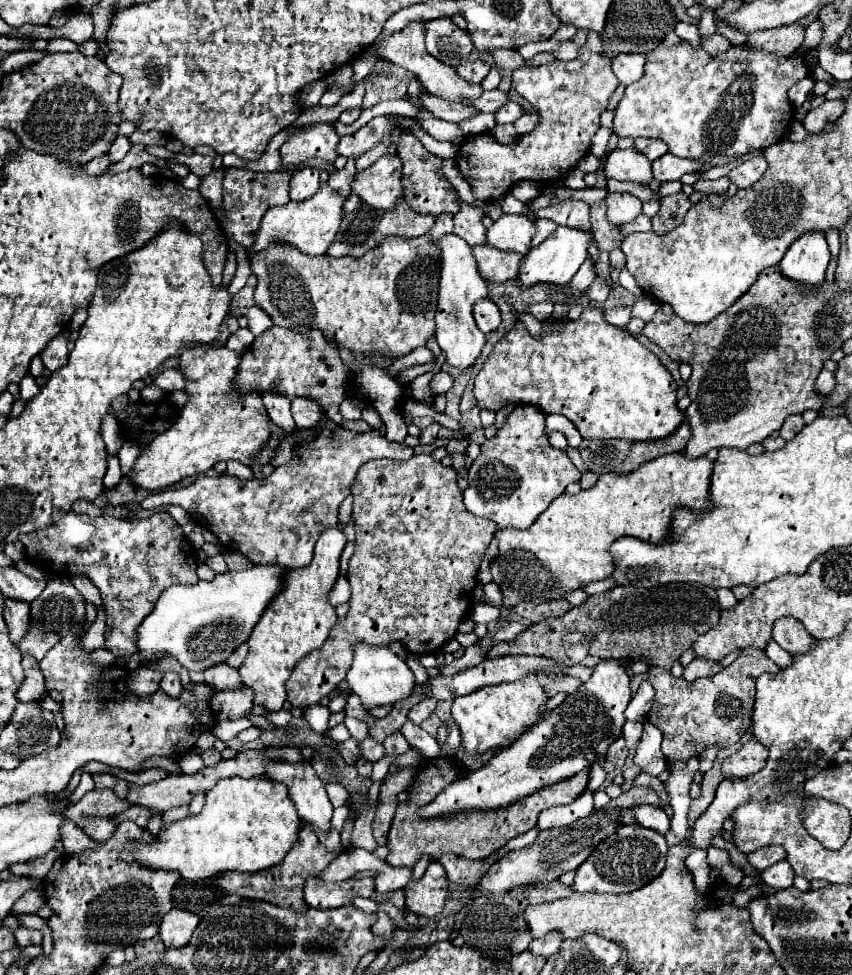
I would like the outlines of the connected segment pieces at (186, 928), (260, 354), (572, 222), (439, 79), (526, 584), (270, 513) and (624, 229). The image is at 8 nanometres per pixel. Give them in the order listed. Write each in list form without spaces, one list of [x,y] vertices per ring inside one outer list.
[[[173,908],[163,916],[159,924],[159,936],[167,948],[183,948],[189,944],[189,938],[197,924],[199,924],[197,914]]]
[[[271,326],[243,352],[233,382],[241,394],[275,392],[287,396],[289,400],[293,400],[295,396],[307,396],[311,400],[317,400],[325,412],[331,404],[339,406],[349,396],[351,382],[347,380],[347,376],[349,372],[343,366],[339,350],[329,344],[319,330],[295,334],[289,328]]]
[[[561,202],[557,206],[547,206],[543,210],[537,210],[537,218],[549,218],[557,222],[559,226],[579,228],[579,230],[591,230],[589,222],[589,206],[583,206],[583,202]]]
[[[407,24],[405,30],[393,34],[393,36],[385,36],[377,48],[377,54],[383,58],[383,60],[391,60],[399,66],[403,66],[405,70],[413,72],[421,82],[423,86],[429,90],[429,94],[433,96],[439,96],[443,100],[455,100],[455,102],[461,102],[461,100],[475,100],[475,96],[481,96],[483,94],[483,88],[479,84],[471,84],[467,80],[463,80],[451,66],[439,62],[437,58],[433,58],[427,50],[425,50],[425,24]]]
[[[683,454],[659,456],[639,470],[627,474],[601,474],[597,484],[591,490],[581,490],[579,494],[561,494],[551,502],[551,506],[529,526],[527,530],[505,528],[495,532],[499,538],[499,556],[491,562],[493,582],[499,584],[503,592],[503,606],[515,606],[517,602],[539,604],[543,600],[565,598],[567,592],[583,588],[589,582],[605,580],[615,570],[615,564],[609,554],[609,546],[621,536],[633,536],[645,542],[665,542],[671,538],[669,526],[673,512],[677,508],[687,510],[709,510],[713,506],[709,496],[709,484],[713,474],[713,462],[707,458],[689,460]]]
[[[323,418],[319,424],[319,436],[313,442],[305,442],[303,446],[299,444],[295,448],[293,462],[277,468],[271,476],[263,480],[239,480],[233,476],[199,476],[191,486],[187,488],[177,488],[177,490],[167,490],[167,492],[157,492],[149,494],[141,506],[144,509],[154,509],[159,504],[177,504],[185,510],[189,510],[189,516],[211,530],[223,548],[227,550],[237,550],[243,556],[247,556],[253,564],[281,564],[287,568],[303,568],[313,560],[313,548],[321,532],[327,528],[335,528],[337,522],[337,510],[343,498],[349,496],[351,480],[355,478],[357,470],[375,458],[389,458],[389,460],[409,460],[413,456],[413,448],[407,444],[397,444],[389,442],[383,438],[377,430],[371,430],[367,434],[355,434],[351,430],[345,430],[337,424],[331,424],[331,430],[327,428],[327,420]]]
[[[640,214],[633,222],[624,224],[620,227],[619,231],[623,238],[629,233],[633,232],[648,232],[651,230],[651,218]]]

